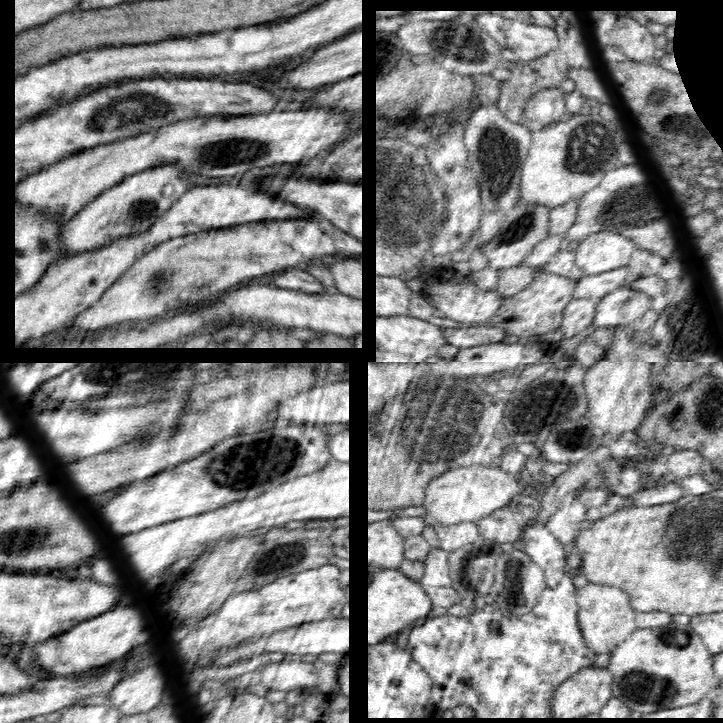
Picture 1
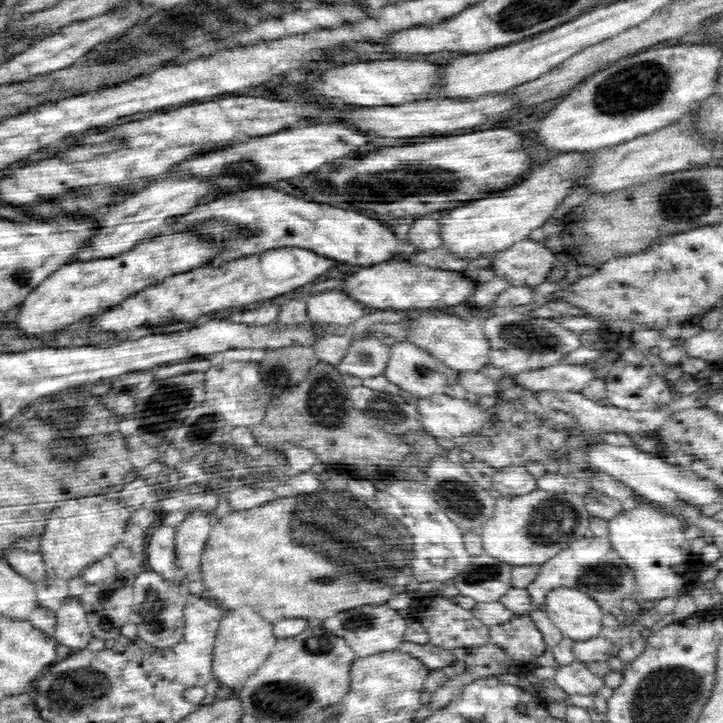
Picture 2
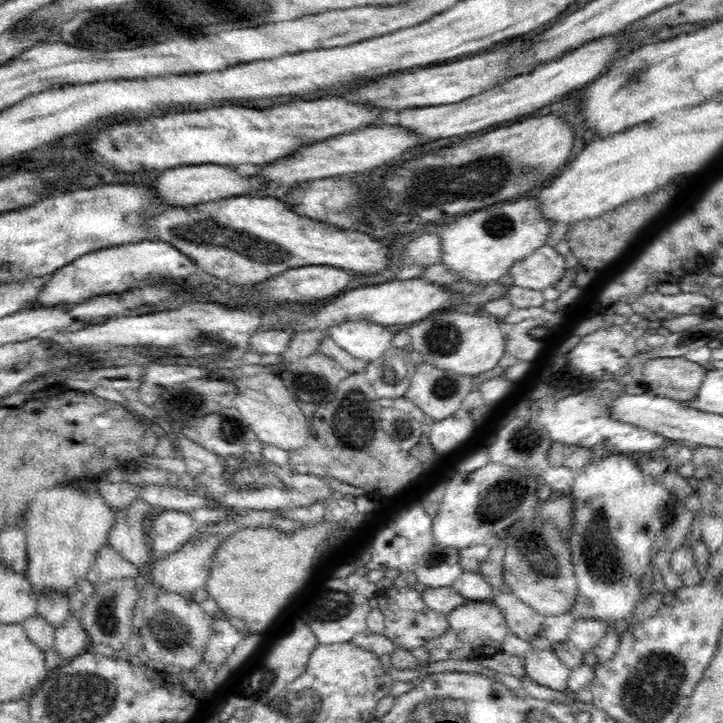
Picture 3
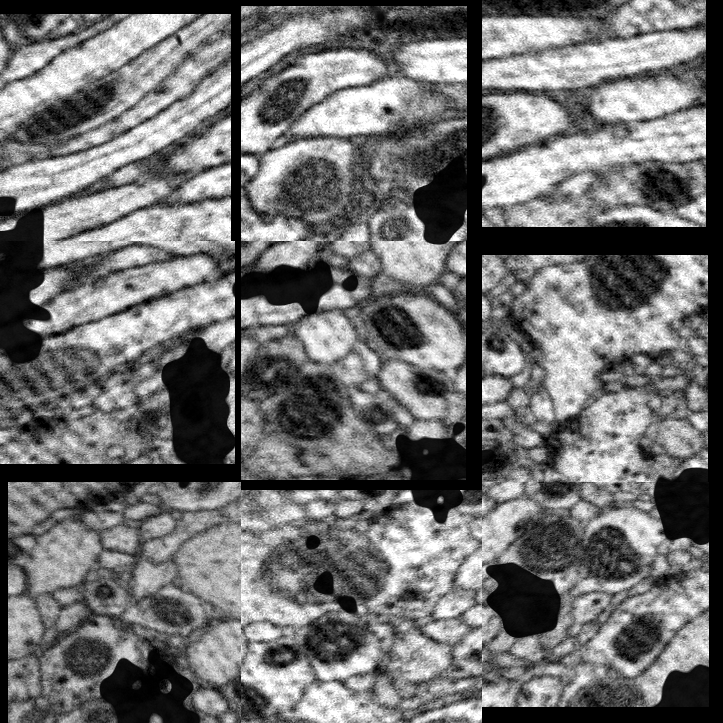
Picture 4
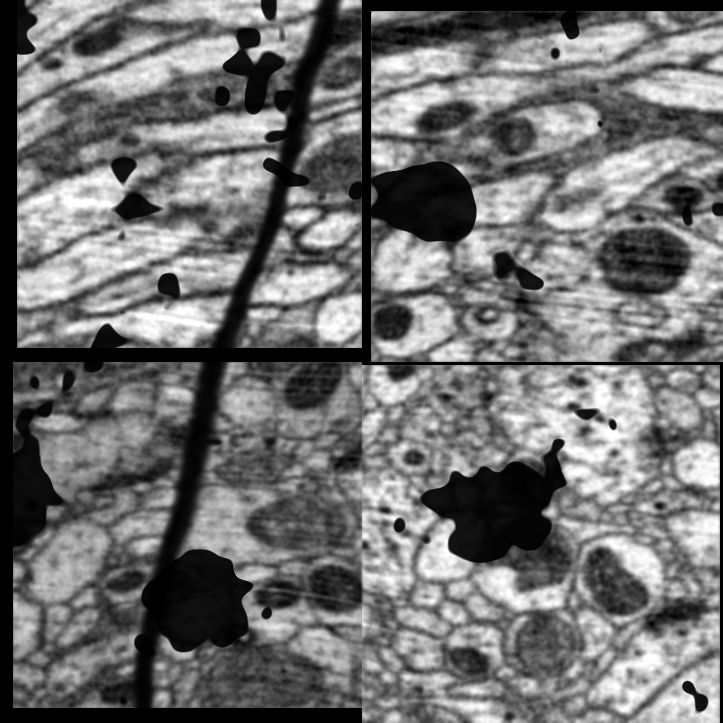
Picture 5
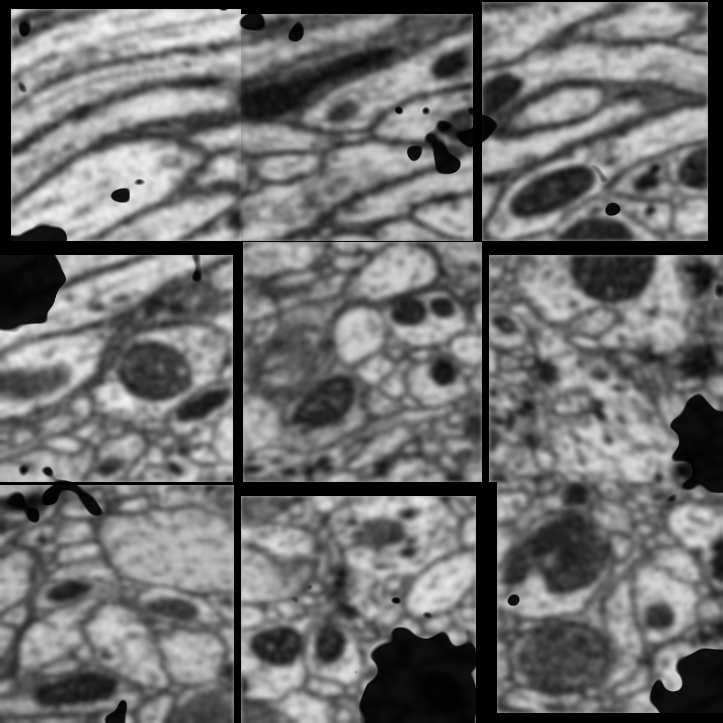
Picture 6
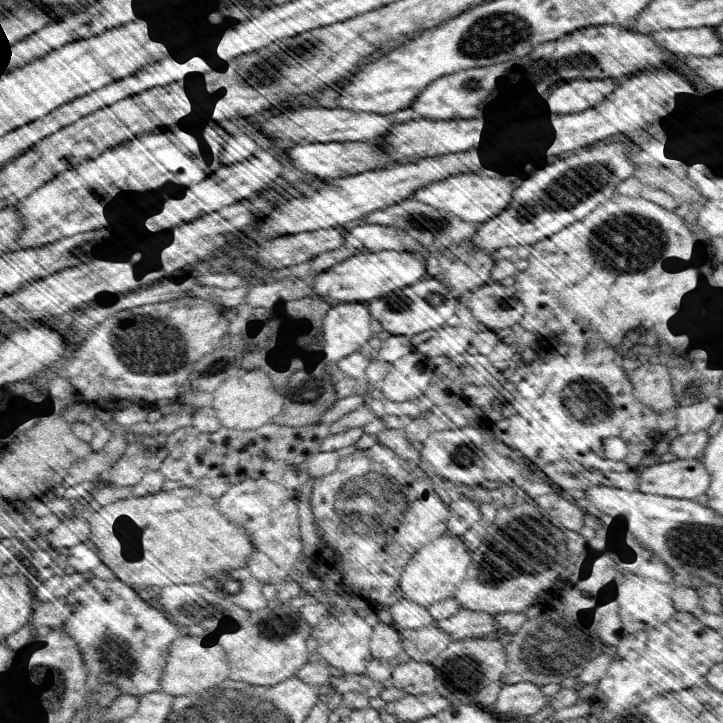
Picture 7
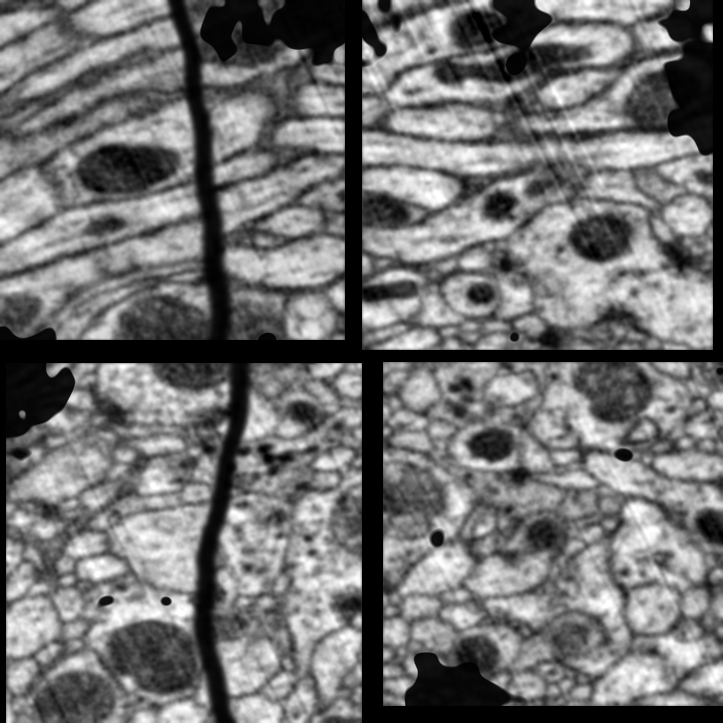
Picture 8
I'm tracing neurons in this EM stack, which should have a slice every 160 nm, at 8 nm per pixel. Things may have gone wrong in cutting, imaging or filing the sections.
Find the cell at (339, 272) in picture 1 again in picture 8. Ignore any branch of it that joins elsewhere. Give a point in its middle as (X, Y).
(309, 317)

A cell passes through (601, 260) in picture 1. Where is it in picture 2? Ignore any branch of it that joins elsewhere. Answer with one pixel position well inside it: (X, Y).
(574, 613)

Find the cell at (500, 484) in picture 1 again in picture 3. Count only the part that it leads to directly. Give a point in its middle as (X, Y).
(59, 534)

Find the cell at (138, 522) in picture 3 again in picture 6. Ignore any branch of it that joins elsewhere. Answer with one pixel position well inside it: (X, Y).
(70, 532)

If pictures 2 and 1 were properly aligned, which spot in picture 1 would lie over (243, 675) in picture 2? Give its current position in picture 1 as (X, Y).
(598, 652)

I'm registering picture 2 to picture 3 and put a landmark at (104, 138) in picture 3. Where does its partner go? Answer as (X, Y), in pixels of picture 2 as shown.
(101, 154)

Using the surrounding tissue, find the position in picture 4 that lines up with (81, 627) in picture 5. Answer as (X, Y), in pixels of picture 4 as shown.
(65, 631)

